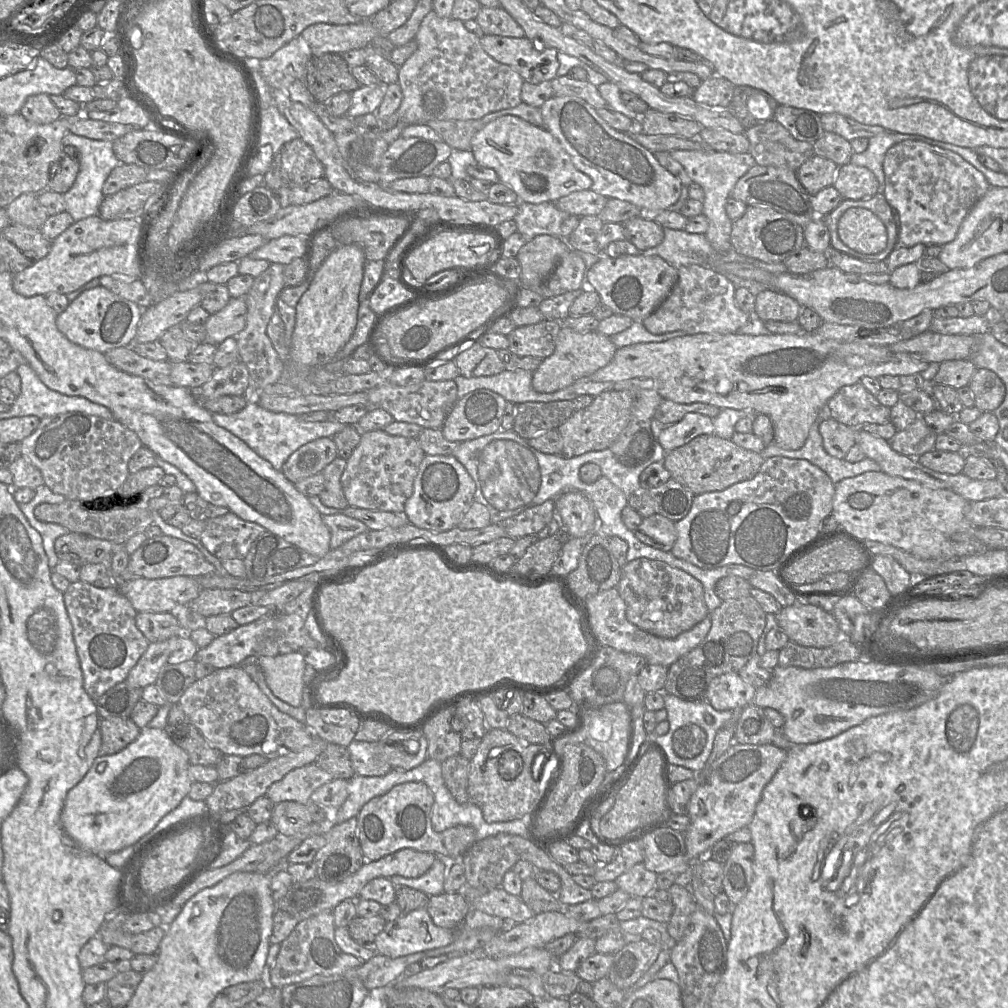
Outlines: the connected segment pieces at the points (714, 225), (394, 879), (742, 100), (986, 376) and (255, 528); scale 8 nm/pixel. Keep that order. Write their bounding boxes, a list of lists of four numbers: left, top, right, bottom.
[[671,150,755,253],[387,857,448,897],[729,86,779,129],[969,368,1006,412],[200,511,268,560]]

